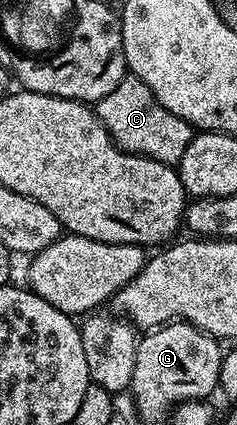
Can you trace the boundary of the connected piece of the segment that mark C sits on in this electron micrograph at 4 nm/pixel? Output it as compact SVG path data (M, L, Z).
M129 74L122 79L120 86L116 86L116 90L112 90L112 94L97 101L96 115L119 148L171 166L176 166L180 158L184 158L184 150L188 150L188 142L192 142L196 134L195 129L184 122L184 118L176 118L172 110L164 110L164 106L156 102L152 90L148 90L140 78Z

